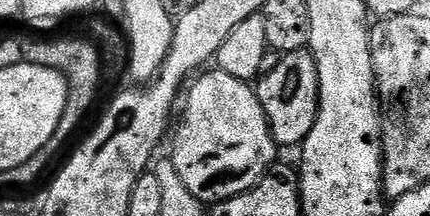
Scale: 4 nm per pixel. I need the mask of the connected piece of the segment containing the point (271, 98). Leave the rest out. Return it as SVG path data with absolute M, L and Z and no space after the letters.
M309 49L288 51L279 59L282 60L274 68L271 66L257 80L258 100L264 109L266 120L270 122L270 132L275 144L279 148L297 148L308 137L318 116L318 94L320 93L318 70L314 54Z

